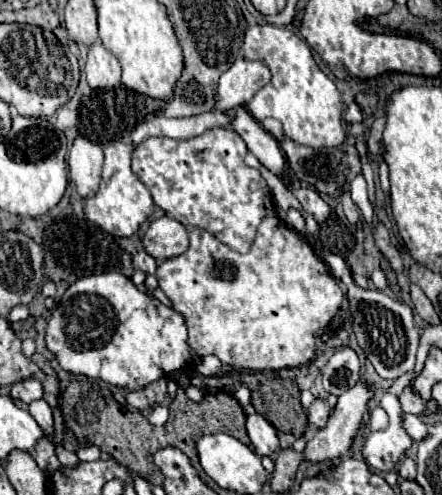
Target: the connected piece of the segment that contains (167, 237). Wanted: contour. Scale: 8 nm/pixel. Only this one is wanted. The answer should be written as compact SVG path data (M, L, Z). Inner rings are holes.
M167 215L161 219L155 219L155 221L151 221L151 225L143 237L143 247L157 261L167 261L171 257L179 257L189 247L187 229L179 221L167 217Z

